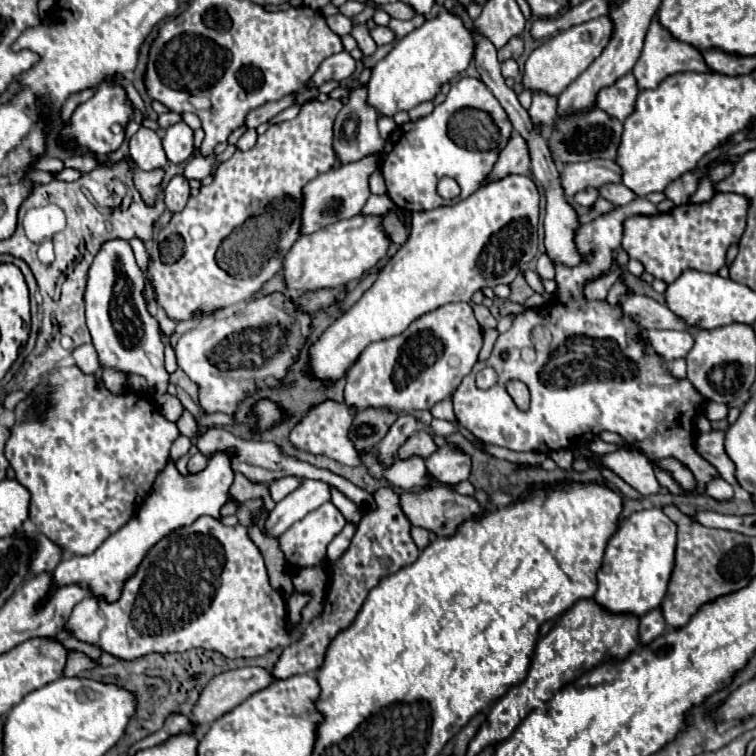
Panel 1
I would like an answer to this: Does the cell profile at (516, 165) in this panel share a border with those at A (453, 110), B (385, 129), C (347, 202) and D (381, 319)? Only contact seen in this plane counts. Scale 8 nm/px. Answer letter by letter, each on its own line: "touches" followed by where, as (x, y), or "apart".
A: touches (497, 158)
B: apart
C: apart
D: touches (506, 175)

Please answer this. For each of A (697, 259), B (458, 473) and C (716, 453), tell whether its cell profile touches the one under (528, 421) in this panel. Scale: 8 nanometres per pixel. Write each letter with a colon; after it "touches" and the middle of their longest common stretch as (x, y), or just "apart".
A: touches (631, 217)
B: apart
C: touches (706, 458)

